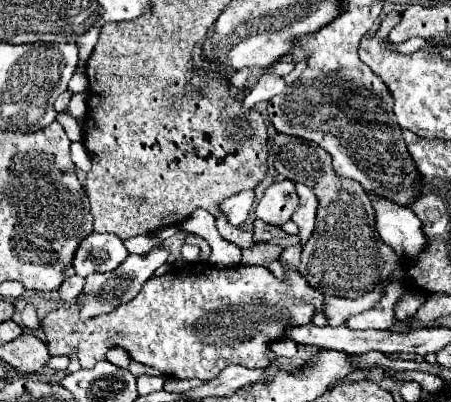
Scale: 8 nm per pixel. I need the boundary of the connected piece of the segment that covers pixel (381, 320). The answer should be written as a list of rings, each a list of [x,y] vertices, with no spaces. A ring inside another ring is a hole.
[[[395,280],[391,282],[387,288],[385,288],[385,294],[383,298],[371,308],[371,310],[365,310],[361,314],[355,314],[351,316],[345,326],[347,328],[353,328],[353,330],[369,330],[369,328],[377,328],[377,330],[387,330],[391,328],[397,318],[395,318],[395,312],[393,312],[393,306],[395,302],[401,298],[401,294],[405,292],[405,284],[401,280]]]

